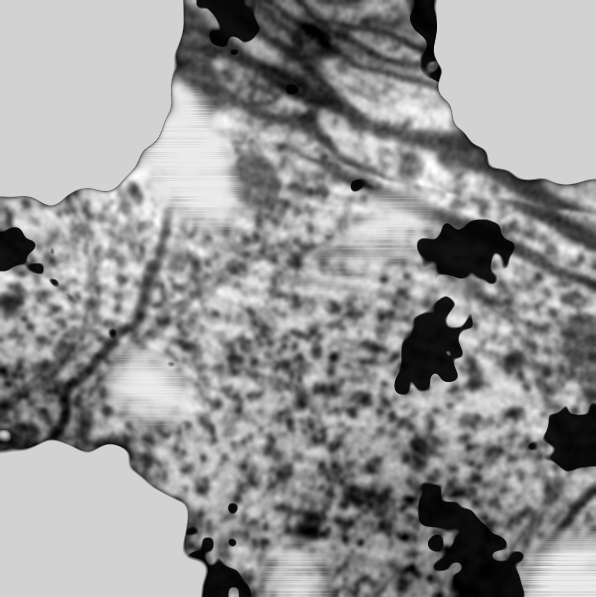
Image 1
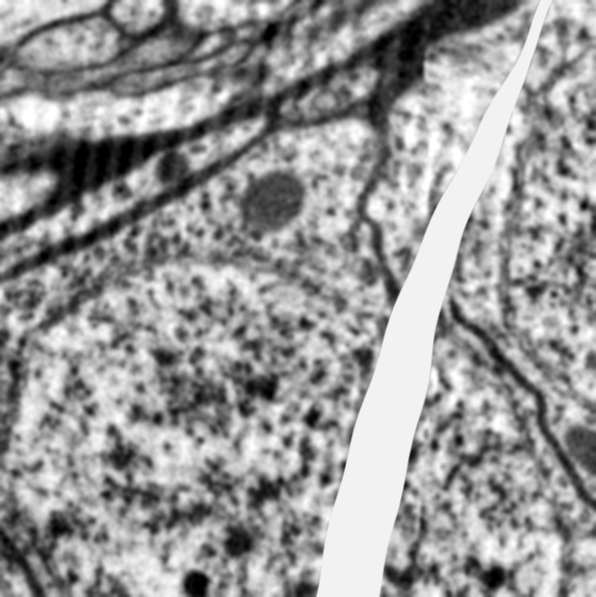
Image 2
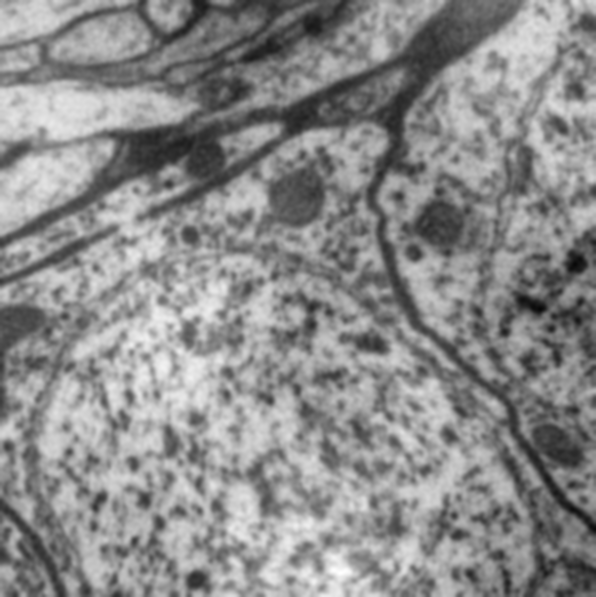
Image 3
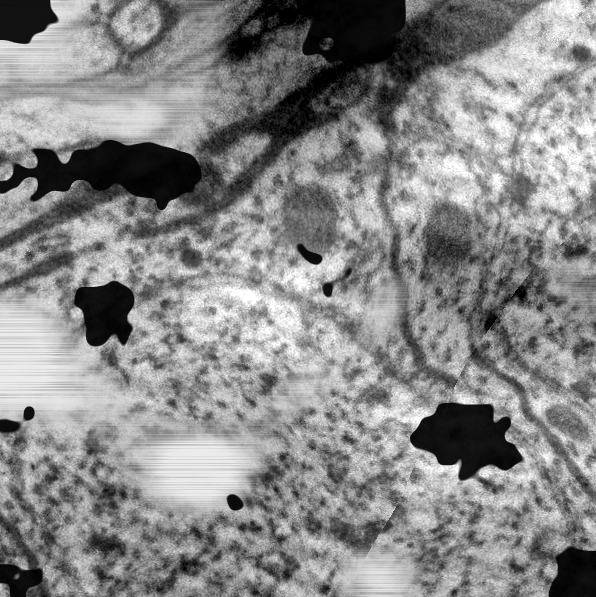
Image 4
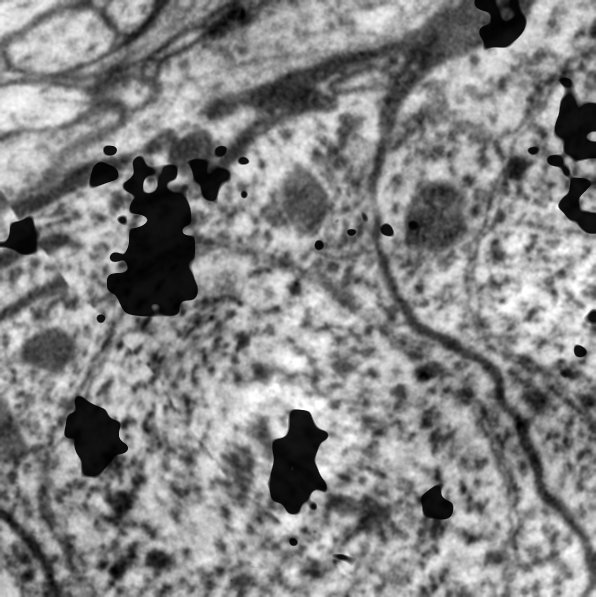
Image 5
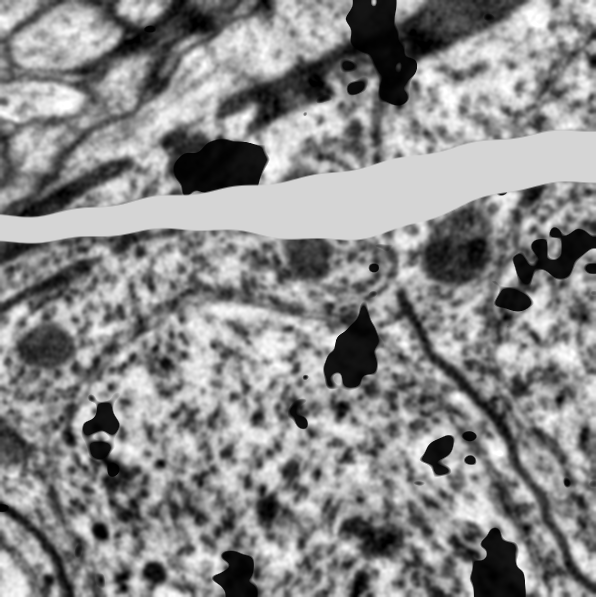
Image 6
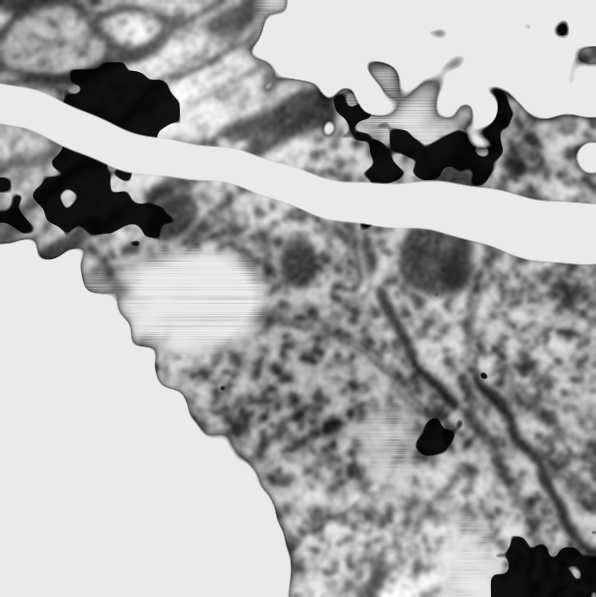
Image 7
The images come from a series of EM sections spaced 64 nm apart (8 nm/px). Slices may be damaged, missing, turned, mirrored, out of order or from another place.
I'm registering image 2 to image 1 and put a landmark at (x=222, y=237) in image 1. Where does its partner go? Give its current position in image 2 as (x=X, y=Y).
(x=310, y=247)

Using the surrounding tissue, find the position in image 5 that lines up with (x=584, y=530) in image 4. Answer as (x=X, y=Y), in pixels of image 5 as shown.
(x=528, y=530)

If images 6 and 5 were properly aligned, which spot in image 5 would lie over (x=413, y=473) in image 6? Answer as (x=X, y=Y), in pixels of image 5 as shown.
(x=403, y=443)

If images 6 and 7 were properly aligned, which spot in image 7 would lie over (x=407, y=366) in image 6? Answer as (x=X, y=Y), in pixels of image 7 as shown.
(x=394, y=375)

